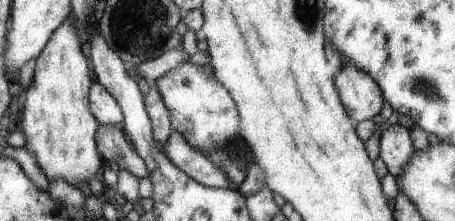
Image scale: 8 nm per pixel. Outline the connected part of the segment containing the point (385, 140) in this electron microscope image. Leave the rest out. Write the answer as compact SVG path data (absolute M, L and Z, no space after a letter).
M391 124L380 135L379 157L386 165L388 173L397 177L405 162L415 150L412 146L409 129L400 124Z

